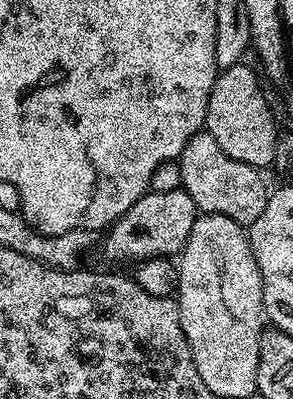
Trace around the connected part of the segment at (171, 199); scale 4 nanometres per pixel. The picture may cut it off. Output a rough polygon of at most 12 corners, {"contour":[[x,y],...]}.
{"contour":[[150,189],[108,228],[117,263],[180,256],[198,216]]}

